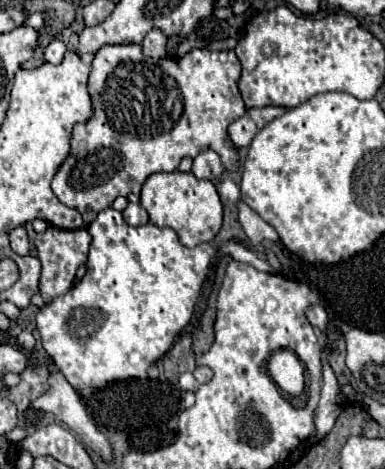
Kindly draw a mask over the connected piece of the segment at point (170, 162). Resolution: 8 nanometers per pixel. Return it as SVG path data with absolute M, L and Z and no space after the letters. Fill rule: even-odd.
M104 45L96 55L94 55L94 61L92 61L92 69L90 69L90 79L88 79L88 93L92 97L92 117L84 123L76 123L74 129L72 129L72 135L70 135L70 155L66 157L66 161L60 165L58 173L54 175L52 179L52 191L56 193L56 197L66 205L66 207L74 207L80 211L80 215L84 217L84 223L92 223L98 215L98 211L102 209L108 209L112 205L112 201L118 197L118 195L128 195L128 193L140 193L142 189L142 183L154 175L154 173L160 173L160 171L174 171L178 167L178 161L184 159L184 157L195 158L198 153L203 149L214 149L220 159L222 159L222 165L226 171L238 171L238 155L236 155L236 147L232 145L230 137L228 137L228 125L236 119L240 119L244 113L246 113L246 105L240 97L240 91L238 91L238 79L240 79L240 61L236 57L234 51L208 51L208 49L192 49L190 53L186 53L182 59L152 59L152 57L144 57L142 55L142 47L140 45Z

